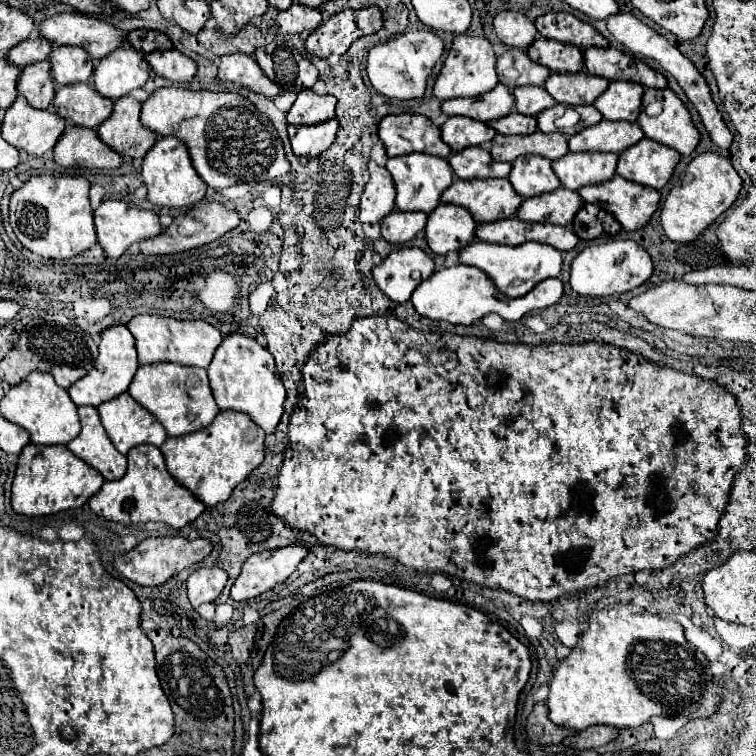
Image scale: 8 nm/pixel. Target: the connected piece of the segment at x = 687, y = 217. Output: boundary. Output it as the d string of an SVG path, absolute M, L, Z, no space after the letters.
M701 153L685 169L681 181L667 195L661 209L661 227L671 241L687 243L705 231L721 213L725 213L741 191L741 177L731 161L719 153Z

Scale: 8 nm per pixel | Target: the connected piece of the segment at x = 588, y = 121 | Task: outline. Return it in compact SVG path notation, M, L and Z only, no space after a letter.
M579 105L579 107L573 107L573 109L581 115L581 119L573 127L573 131L569 131L569 133L575 133L575 131L579 131L583 127L591 127L591 125L595 125L595 123L599 123L603 119L603 115L593 105Z

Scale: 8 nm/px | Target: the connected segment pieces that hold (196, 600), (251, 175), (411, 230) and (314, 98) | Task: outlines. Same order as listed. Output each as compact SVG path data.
M219 567L197 569L187 579L189 603L197 609L203 603L213 603L227 583L227 573Z
M173 85L161 87L143 103L141 121L157 135L173 135L187 143L195 171L211 189L271 181L291 169L273 123L237 93L191 91Z
M393 211L381 221L381 235L393 245L403 245L425 229L425 223L427 215L421 211Z
M303 89L293 107L287 113L287 121L291 125L315 125L335 117L335 103L333 95L317 95L311 89Z

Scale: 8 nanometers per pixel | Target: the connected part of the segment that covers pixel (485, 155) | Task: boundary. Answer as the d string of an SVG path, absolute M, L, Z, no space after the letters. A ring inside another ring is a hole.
M469 147L449 157L449 165L459 179L489 179L509 177L511 163L493 161L491 153L483 147Z

